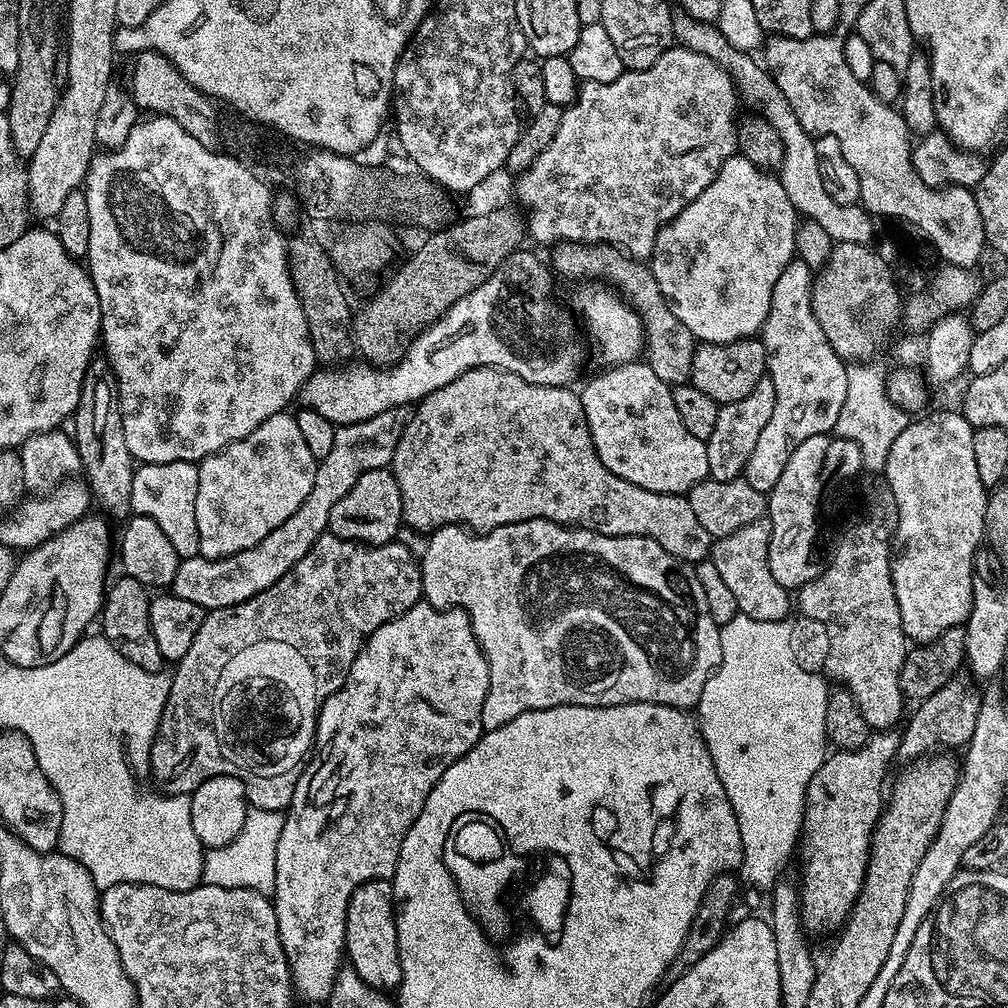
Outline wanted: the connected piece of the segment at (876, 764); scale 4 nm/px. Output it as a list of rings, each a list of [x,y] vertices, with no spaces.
[[[880,730],[875,734],[869,735],[868,741],[860,748],[855,748],[849,752],[839,750],[833,751],[831,754],[825,755],[822,766],[818,766],[818,770],[814,774],[814,778],[810,778],[808,789],[804,795],[804,818],[802,821],[802,835],[798,840],[798,860],[800,856],[800,880],[798,879],[798,891],[800,894],[800,918],[805,929],[820,932],[823,928],[828,928],[831,924],[836,926],[843,925],[856,904],[856,899],[860,897],[860,887],[864,884],[864,873],[868,870],[868,849],[872,842],[872,833],[876,831],[876,824],[880,821],[880,814],[886,804],[886,784],[884,788],[884,775],[888,772],[888,767],[892,764],[892,759],[897,759],[900,751],[900,736],[892,730]]]

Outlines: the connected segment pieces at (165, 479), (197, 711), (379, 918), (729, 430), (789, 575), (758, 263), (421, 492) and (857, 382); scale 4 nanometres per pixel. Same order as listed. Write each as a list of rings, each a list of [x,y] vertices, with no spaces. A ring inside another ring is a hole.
[[[193,461],[162,462],[161,464],[140,464],[133,471],[133,485],[130,486],[131,511],[138,516],[149,516],[158,522],[162,534],[170,538],[170,546],[181,558],[200,555],[198,546],[198,518],[194,518],[194,502],[198,498],[198,467]]]
[[[325,534],[314,542],[311,550],[292,567],[289,572],[274,586],[262,590],[254,598],[246,602],[238,602],[234,606],[213,608],[205,615],[202,626],[198,626],[198,634],[194,634],[194,642],[190,642],[190,650],[181,660],[175,661],[176,672],[171,673],[172,685],[166,706],[162,710],[160,728],[152,743],[152,753],[148,759],[150,777],[157,784],[159,791],[165,796],[181,797],[189,795],[202,782],[215,776],[233,776],[242,782],[246,790],[246,798],[252,808],[284,812],[292,802],[292,795],[296,789],[296,779],[301,774],[301,765],[306,757],[313,751],[316,738],[316,717],[320,715],[320,705],[326,697],[334,694],[344,685],[350,666],[354,658],[360,653],[364,641],[369,640],[378,630],[378,626],[387,620],[393,620],[415,604],[421,603],[422,589],[420,586],[420,565],[417,557],[401,542],[390,544],[355,544],[352,540],[343,540],[331,534]]]
[[[371,880],[354,890],[346,910],[344,951],[347,963],[362,982],[377,990],[399,989],[402,966],[396,933],[396,906],[389,881]]]
[[[765,374],[746,394],[746,398],[738,398],[738,402],[720,405],[718,422],[714,422],[714,431],[706,442],[706,462],[708,475],[718,482],[730,482],[743,477],[746,462],[750,462],[750,454],[758,437],[762,434],[766,422],[770,422],[770,414],[774,414],[774,382]]]
[[[826,434],[814,435],[802,442],[786,462],[781,477],[768,493],[766,500],[766,514],[772,526],[767,565],[770,566],[770,574],[777,579],[778,584],[789,592],[813,581],[822,567],[821,560],[816,558],[815,546],[818,536],[812,533],[812,524],[820,524],[814,518],[814,504],[820,486],[818,480],[822,472],[822,460],[828,448],[826,442],[830,438]]]
[[[734,155],[727,160],[718,170],[714,182],[694,198],[694,202],[687,204],[670,223],[665,224],[654,242],[654,250],[650,257],[650,267],[662,294],[668,299],[670,310],[690,330],[697,341],[705,344],[729,344],[735,340],[746,340],[755,337],[766,322],[766,314],[770,310],[770,294],[774,294],[774,282],[778,282],[778,274],[786,270],[786,266],[796,256],[794,246],[794,234],[798,223],[798,213],[790,198],[786,198],[786,190],[782,190],[779,179],[771,171],[759,168],[754,162],[750,162],[742,155]]]
[[[471,368],[419,401],[414,408],[416,413],[407,417],[390,465],[392,477],[398,482],[398,490],[402,498],[403,523],[407,527],[409,524],[416,532],[424,532],[423,534],[431,533],[437,528],[445,528],[447,524],[459,524],[465,530],[483,534],[494,528],[517,524],[523,520],[549,520],[555,524],[586,528],[589,532],[601,532],[604,536],[648,536],[654,542],[658,542],[658,546],[662,546],[666,554],[677,556],[685,564],[693,566],[702,560],[709,559],[714,538],[698,523],[694,510],[690,510],[687,495],[675,496],[665,492],[646,490],[642,486],[634,486],[634,482],[626,482],[618,478],[618,474],[611,472],[602,462],[602,458],[598,458],[598,450],[594,446],[594,438],[586,422],[586,410],[582,410],[579,395],[575,391],[571,392],[570,389],[572,388],[568,386],[551,388],[545,384],[531,384],[518,374],[508,372],[504,368]]]
[[[852,362],[847,365],[848,389],[846,402],[842,402],[842,414],[838,414],[834,432],[837,437],[849,440],[861,451],[863,471],[868,474],[883,473],[890,446],[894,446],[894,438],[906,430],[910,422],[909,413],[892,404],[888,396],[885,373],[880,373],[872,362]]]

